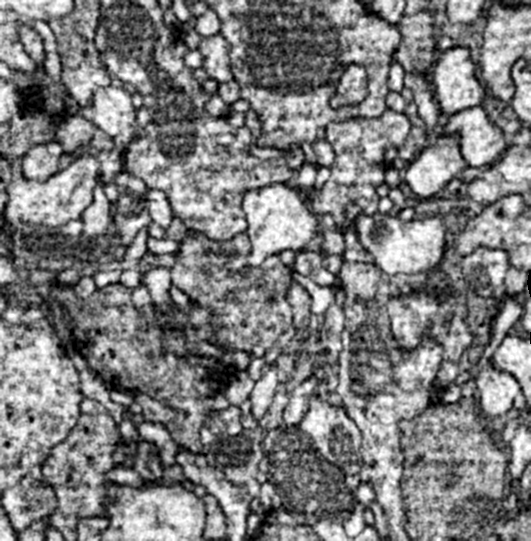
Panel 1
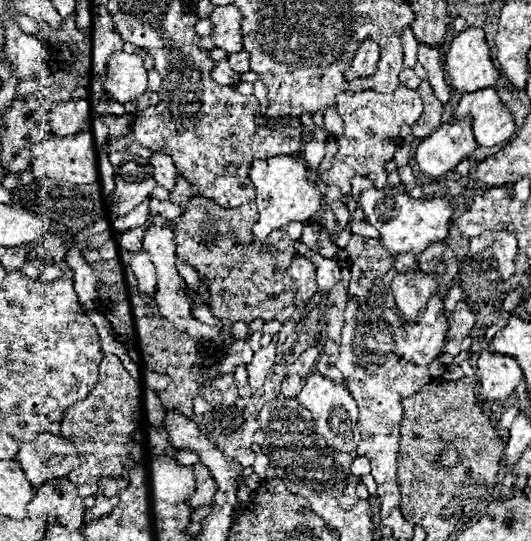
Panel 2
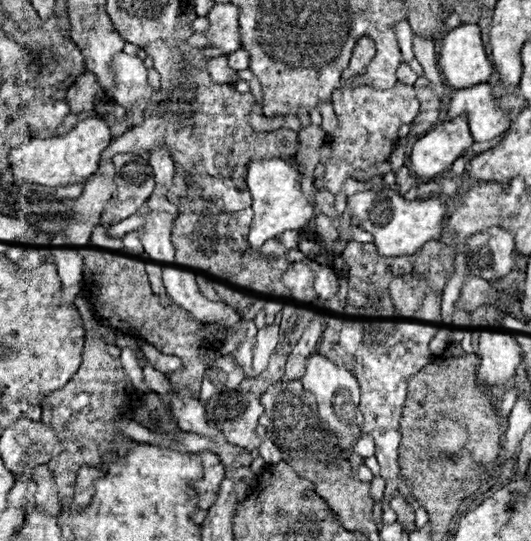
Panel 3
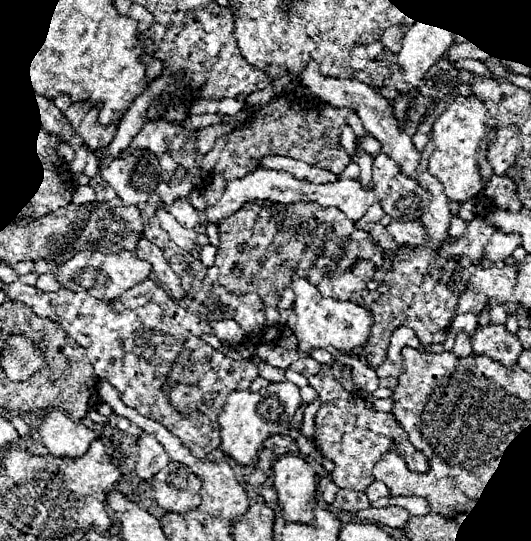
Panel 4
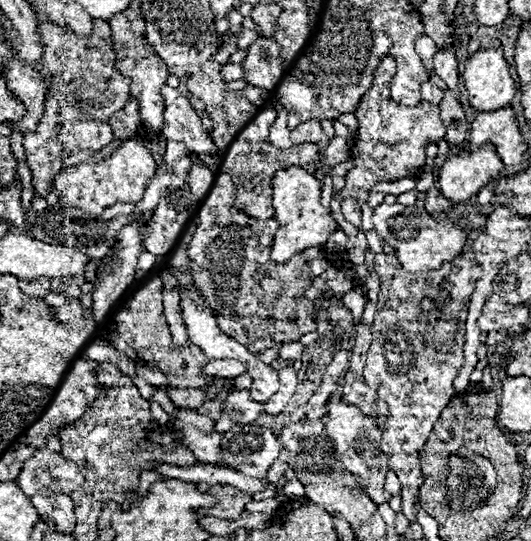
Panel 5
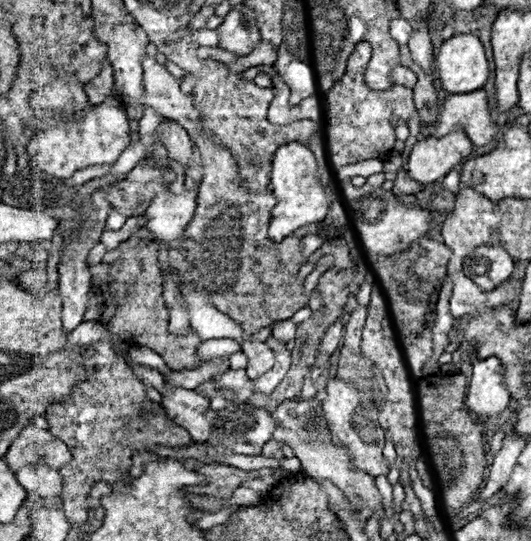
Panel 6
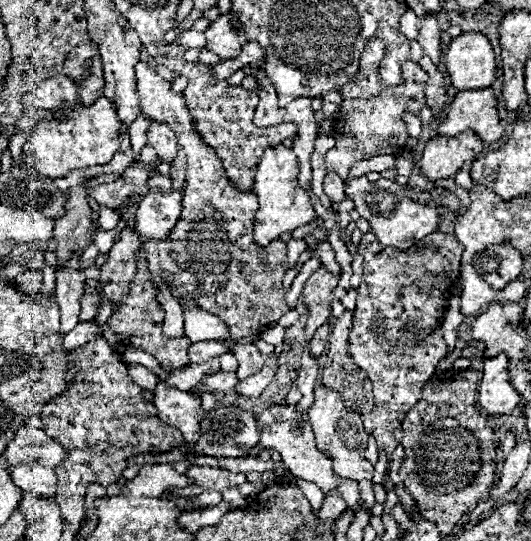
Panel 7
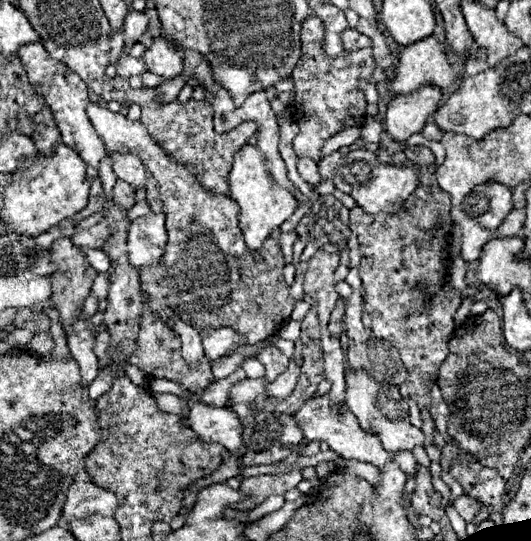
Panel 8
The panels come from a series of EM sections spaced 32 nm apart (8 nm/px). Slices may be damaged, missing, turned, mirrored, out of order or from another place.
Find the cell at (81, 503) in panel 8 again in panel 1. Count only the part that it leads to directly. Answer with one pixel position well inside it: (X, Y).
(33, 501)

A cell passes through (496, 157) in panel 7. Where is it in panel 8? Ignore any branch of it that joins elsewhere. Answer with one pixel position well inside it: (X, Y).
(490, 97)

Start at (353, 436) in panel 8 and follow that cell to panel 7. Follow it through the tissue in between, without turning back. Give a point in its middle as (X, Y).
(282, 428)

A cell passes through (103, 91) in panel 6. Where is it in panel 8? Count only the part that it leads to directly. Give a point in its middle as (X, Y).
(46, 136)

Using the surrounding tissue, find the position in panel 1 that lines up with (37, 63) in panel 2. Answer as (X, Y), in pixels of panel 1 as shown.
(9, 105)

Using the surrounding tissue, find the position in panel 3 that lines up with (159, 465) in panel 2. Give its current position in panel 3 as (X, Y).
(171, 451)

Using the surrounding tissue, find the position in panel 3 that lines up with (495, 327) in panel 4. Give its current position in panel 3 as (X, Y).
(207, 38)

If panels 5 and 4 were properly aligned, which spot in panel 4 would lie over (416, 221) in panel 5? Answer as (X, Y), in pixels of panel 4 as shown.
(272, 420)

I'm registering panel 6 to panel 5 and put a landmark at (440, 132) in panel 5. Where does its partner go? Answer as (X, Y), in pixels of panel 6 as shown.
(411, 115)

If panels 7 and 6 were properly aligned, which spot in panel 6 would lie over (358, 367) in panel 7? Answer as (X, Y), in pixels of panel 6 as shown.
(373, 363)

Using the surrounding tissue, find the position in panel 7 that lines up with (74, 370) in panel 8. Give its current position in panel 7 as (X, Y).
(54, 316)

